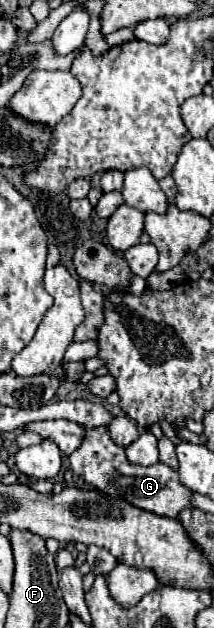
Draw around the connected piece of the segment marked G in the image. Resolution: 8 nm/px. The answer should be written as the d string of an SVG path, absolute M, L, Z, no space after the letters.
M83 426L83 430L85 430L83 442L69 456L69 460L71 460L71 470L75 474L79 474L89 488L99 490L113 498L121 498L141 510L147 510L147 512L153 512L159 516L167 516L167 518L177 518L177 514L185 506L191 506L191 502L189 502L191 490L179 482L179 474L175 470L171 470L169 466L165 466L161 462L153 464L153 466L131 464L125 456L125 448L117 446L109 438L107 426L99 426L99 428Z

